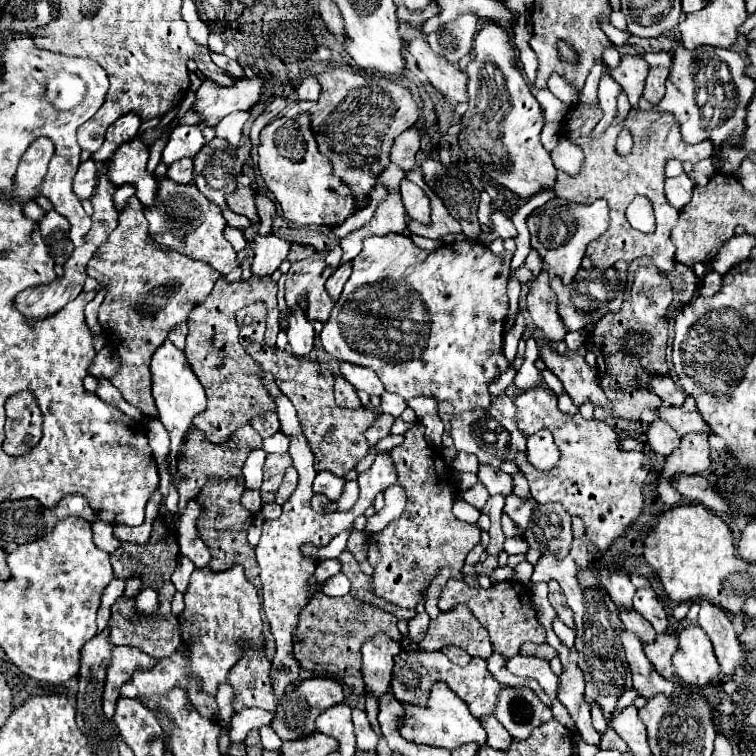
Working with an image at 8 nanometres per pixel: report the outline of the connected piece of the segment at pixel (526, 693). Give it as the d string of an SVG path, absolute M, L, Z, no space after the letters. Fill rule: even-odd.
M504 687L498 693L494 717L514 739L524 739L530 737L534 727L552 719L552 709L546 707L528 687Z

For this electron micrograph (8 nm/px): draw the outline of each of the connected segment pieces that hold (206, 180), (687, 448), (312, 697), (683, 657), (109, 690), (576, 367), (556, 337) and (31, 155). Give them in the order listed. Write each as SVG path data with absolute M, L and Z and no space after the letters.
M222 139L208 141L208 143L198 151L198 155L194 157L194 183L196 183L196 187L198 187L210 201L216 201L216 205L220 205L220 209L224 209L224 219L226 219L228 225L230 225L230 227L224 229L224 235L226 235L226 239L232 243L232 247L234 247L236 253L248 247L248 241L244 239L242 231L238 231L238 229L248 227L248 221L228 209L228 205L226 205L226 193L230 193L230 191L236 189L236 177L238 177L240 171L242 171L242 161L238 159L238 149L232 149L232 145L228 145L228 141L222 141Z
M690 433L688 437L682 437L680 447L674 449L666 457L666 463L664 463L660 477L666 481L674 481L680 475L704 473L710 467L708 449L710 449L708 439L704 435Z
M314 677L314 679L304 679L300 681L294 689L286 691L284 697L280 699L276 711L274 711L274 719L272 719L272 729L276 731L276 735L282 741L288 739L296 739L296 737L306 737L308 733L314 733L314 719L332 705L338 705L344 701L344 691L342 685L336 679L328 679L328 677Z
M698 625L684 627L678 633L678 651L672 657L672 665L684 685L706 685L720 673L712 643Z
M114 647L110 663L106 667L106 685L102 695L104 715L112 721L120 687L132 679L136 669L152 669L158 661L136 647Z
M548 343L540 347L538 355L546 367L562 381L564 391L570 395L574 405L582 405L584 399L590 399L594 405L604 405L604 393L600 393L596 369L590 369L584 357L576 353L560 355Z
M542 271L530 285L528 313L538 329L544 331L550 343L558 343L566 335L566 327L558 315L558 297L550 287L550 277Z
M40 137L28 147L28 151L20 159L16 173L16 199L24 201L36 195L36 185L40 185L40 181L44 179L52 153L54 145L48 137Z

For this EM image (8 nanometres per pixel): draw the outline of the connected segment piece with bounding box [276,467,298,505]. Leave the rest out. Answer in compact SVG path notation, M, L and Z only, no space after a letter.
M288 467L286 469L286 475L284 475L284 481L280 485L280 489L276 491L276 503L278 505L284 505L288 501L288 497L294 493L298 485L298 475L296 475L296 469L294 467Z

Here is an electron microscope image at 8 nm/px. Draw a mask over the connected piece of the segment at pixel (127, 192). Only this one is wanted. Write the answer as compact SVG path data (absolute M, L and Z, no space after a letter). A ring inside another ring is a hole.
M122 187L114 191L114 197L112 197L112 199L114 199L114 203L116 203L116 211L118 211L118 213L124 209L124 205L126 205L128 197L132 197L133 195L134 191L132 191L130 187L124 187L124 191L122 191Z

